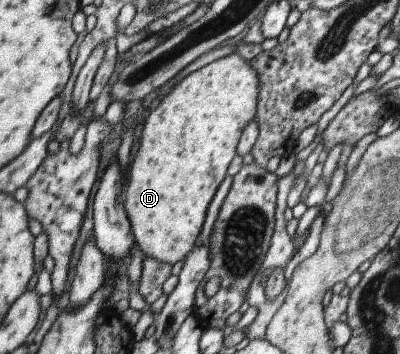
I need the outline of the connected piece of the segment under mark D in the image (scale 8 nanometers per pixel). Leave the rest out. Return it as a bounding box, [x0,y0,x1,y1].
[122,53,258,265]

